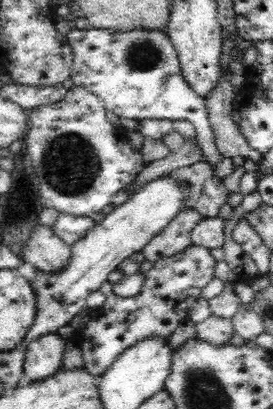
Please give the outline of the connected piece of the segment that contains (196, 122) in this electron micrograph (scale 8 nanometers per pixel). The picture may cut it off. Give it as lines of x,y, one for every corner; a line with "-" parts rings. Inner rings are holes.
94,28
68,32
68,42
73,51
71,78
74,85
88,89
92,94
104,101
107,112
114,113
119,118
129,120
185,120
190,121
196,128
196,141
204,158
213,168
218,179
225,179
234,172
234,164
230,157
224,157
216,150
215,135
207,115
206,99
198,96
188,81
182,75
182,68
177,51
165,32
158,30
128,30
128,32
112,32

